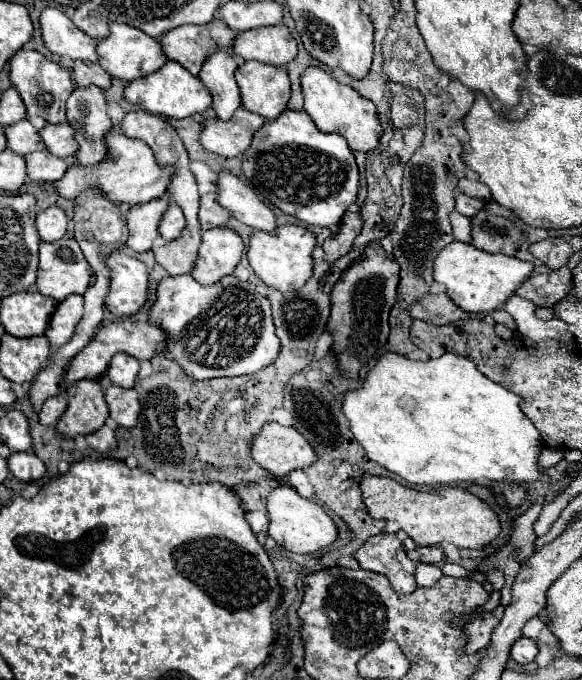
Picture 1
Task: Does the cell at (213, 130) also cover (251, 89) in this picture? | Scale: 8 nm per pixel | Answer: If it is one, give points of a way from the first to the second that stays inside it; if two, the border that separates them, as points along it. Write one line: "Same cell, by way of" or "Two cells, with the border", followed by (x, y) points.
Two cells, with the border (242, 106), (244, 109), (247, 109), (252, 113), (257, 113), (258, 115), (261, 115), (262, 117), (264, 117), (264, 119), (267, 120)

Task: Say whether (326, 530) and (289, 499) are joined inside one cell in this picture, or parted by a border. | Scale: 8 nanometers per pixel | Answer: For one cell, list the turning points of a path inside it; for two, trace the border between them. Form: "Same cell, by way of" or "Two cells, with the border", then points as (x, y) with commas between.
Same cell, by way of (304, 519)

